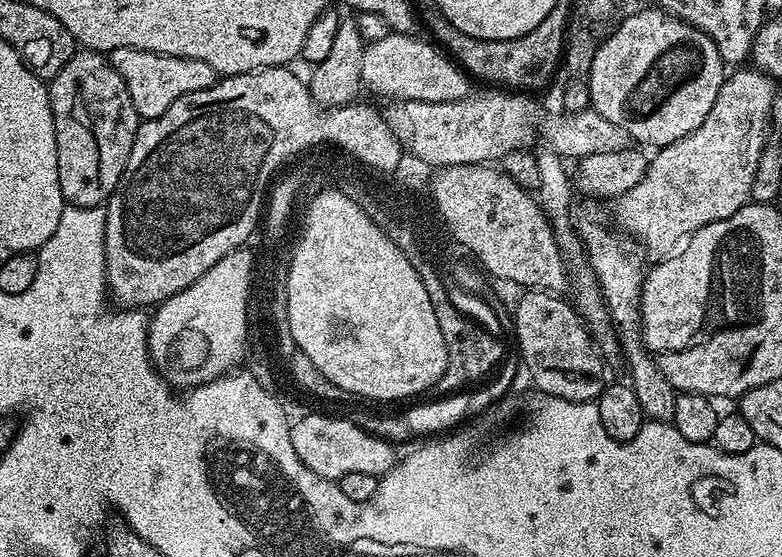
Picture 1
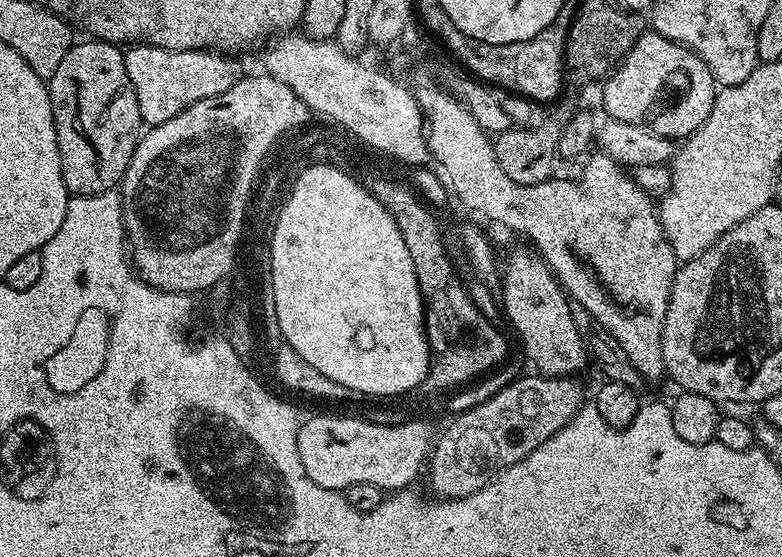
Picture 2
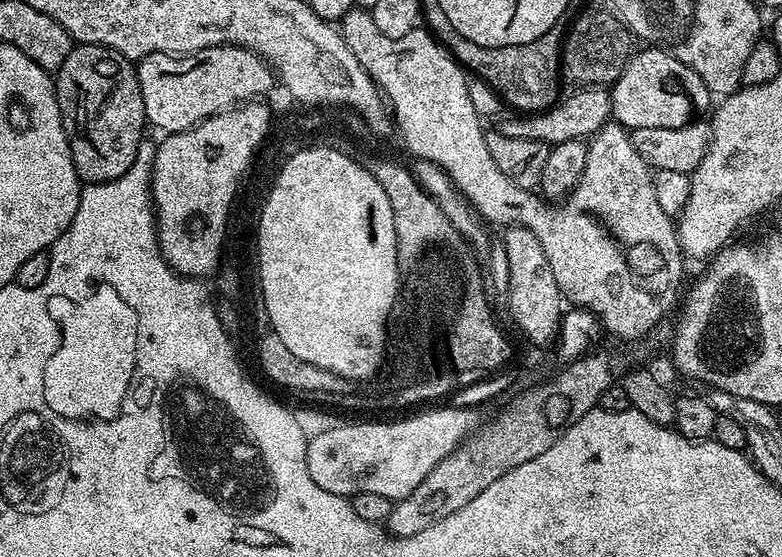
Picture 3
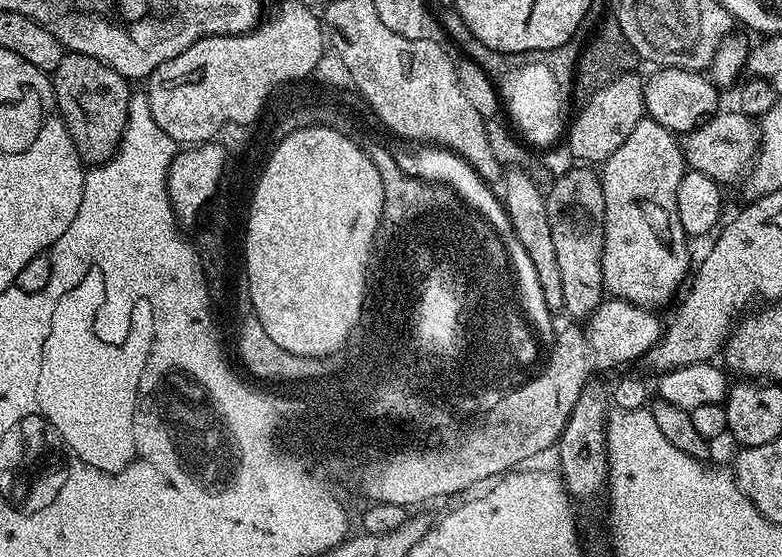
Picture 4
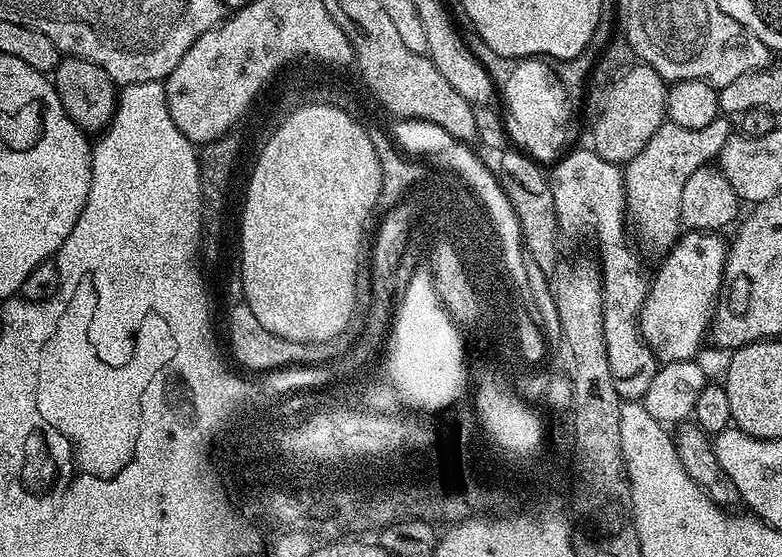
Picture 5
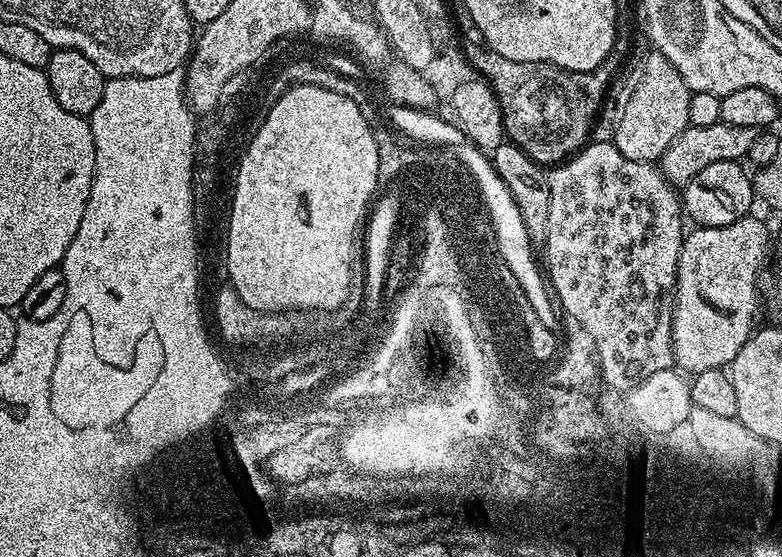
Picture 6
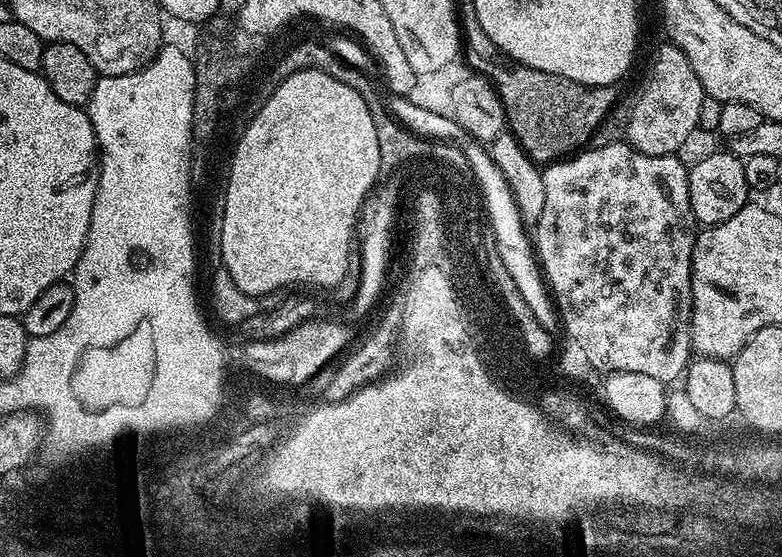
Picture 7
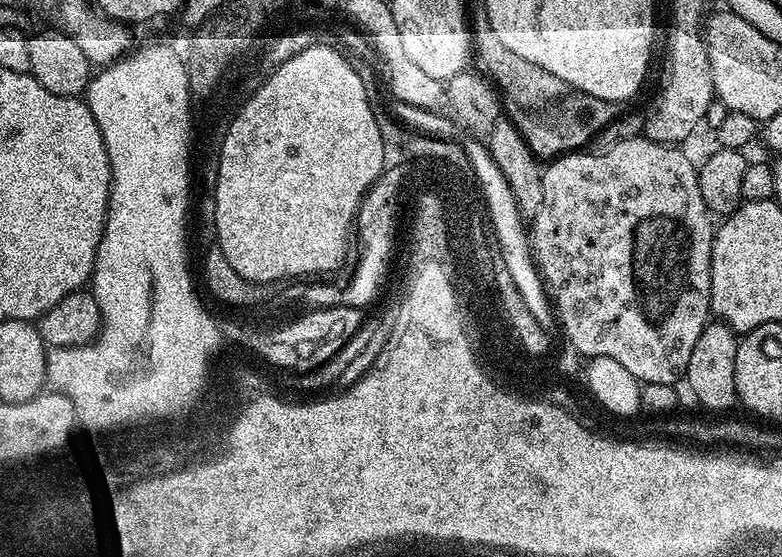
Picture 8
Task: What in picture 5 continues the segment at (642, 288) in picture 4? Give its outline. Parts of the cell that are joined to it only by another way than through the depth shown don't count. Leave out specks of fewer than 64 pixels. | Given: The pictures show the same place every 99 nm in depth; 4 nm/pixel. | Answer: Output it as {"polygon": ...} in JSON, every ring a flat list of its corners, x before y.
{"polygon":[[718,118,702,130,686,130,686,126,666,122,642,146,642,150,623,169,624,191,628,198,627,215,640,227,640,236,648,244,667,250,682,232,682,186,694,170,711,165,719,157,728,139,734,135,731,119]]}

